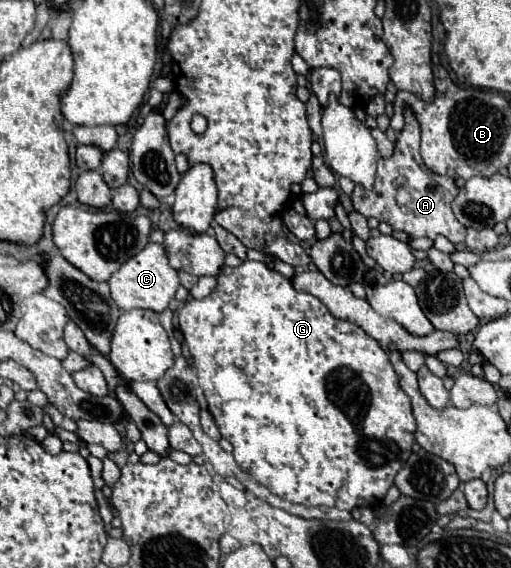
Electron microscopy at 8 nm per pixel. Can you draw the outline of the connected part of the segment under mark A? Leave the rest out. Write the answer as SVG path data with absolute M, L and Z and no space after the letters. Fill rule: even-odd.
M406 107L404 111L406 125L398 133L396 149L390 159L378 157L378 173L376 173L376 185L366 191L366 189L354 189L352 193L352 203L358 213L364 217L376 217L378 221L390 223L396 231L404 231L410 237L428 237L436 239L438 235L448 237L452 243L462 243L466 235L466 227L458 223L458 219L452 213L452 201L458 193L454 179L452 177L442 177L436 173L424 171L412 157L410 143L418 143L418 121L414 117L414 111Z

